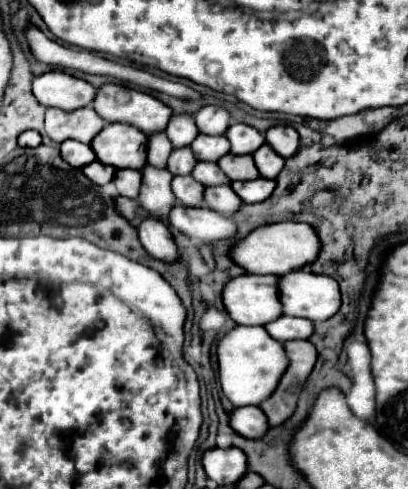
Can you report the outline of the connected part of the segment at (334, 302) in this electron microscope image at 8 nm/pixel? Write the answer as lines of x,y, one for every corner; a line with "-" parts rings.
303,270
285,274
279,282
279,292
287,316
309,318
313,322
331,318
341,306
339,284
323,274
307,274

